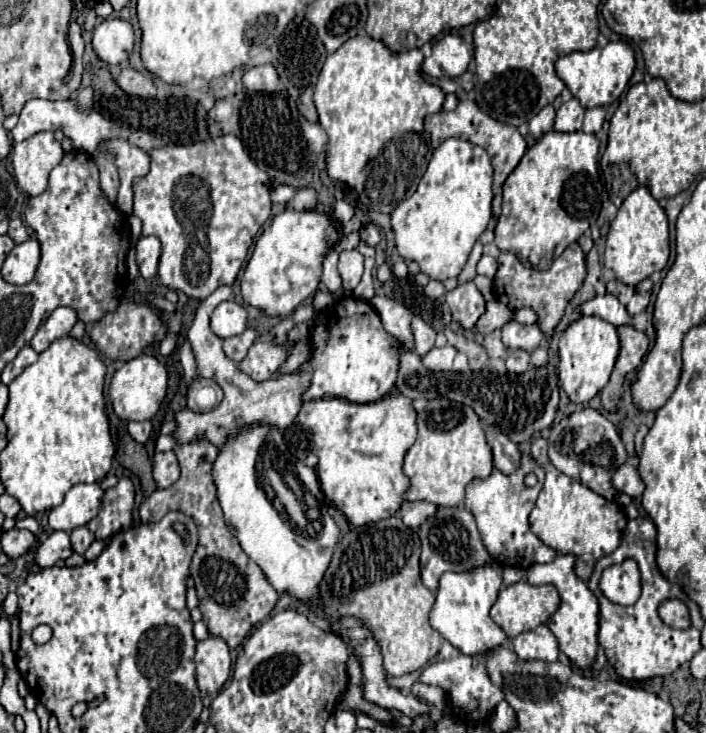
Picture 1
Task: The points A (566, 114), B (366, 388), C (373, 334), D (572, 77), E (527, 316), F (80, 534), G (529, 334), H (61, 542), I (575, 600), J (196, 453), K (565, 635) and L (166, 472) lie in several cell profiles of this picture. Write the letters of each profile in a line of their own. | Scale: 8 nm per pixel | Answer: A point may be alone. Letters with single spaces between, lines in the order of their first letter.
A
B C
D
E
F
G
H
I K
J
L

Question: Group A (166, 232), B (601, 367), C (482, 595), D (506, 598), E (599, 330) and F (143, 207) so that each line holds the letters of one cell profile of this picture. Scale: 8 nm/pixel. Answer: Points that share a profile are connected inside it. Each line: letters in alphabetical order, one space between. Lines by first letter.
A F
B E
C
D

